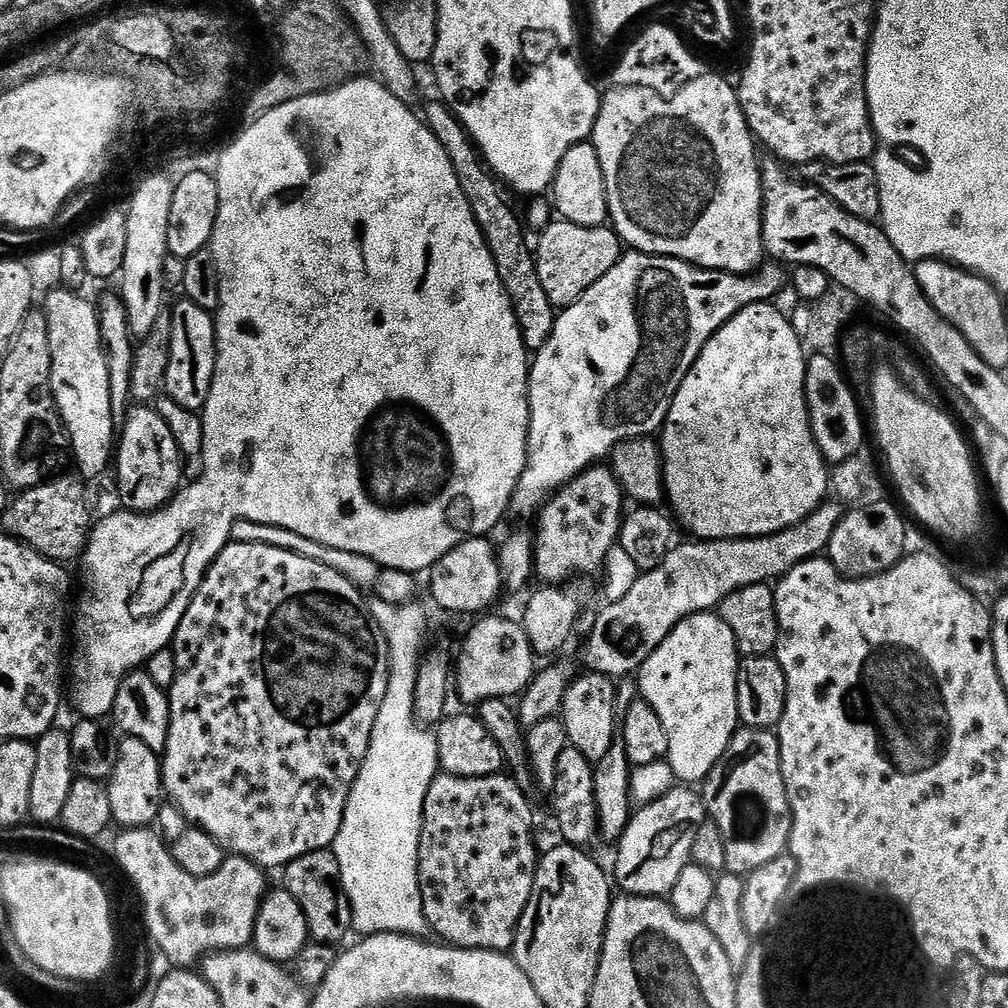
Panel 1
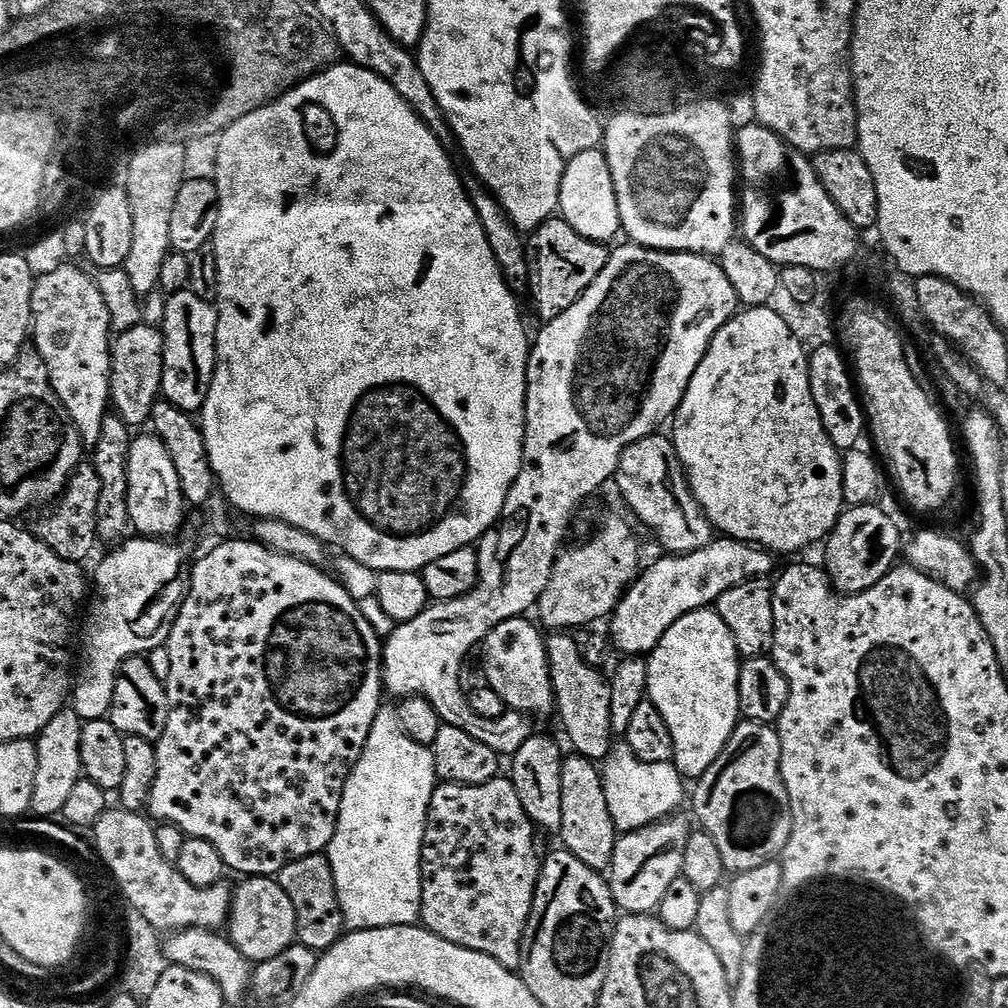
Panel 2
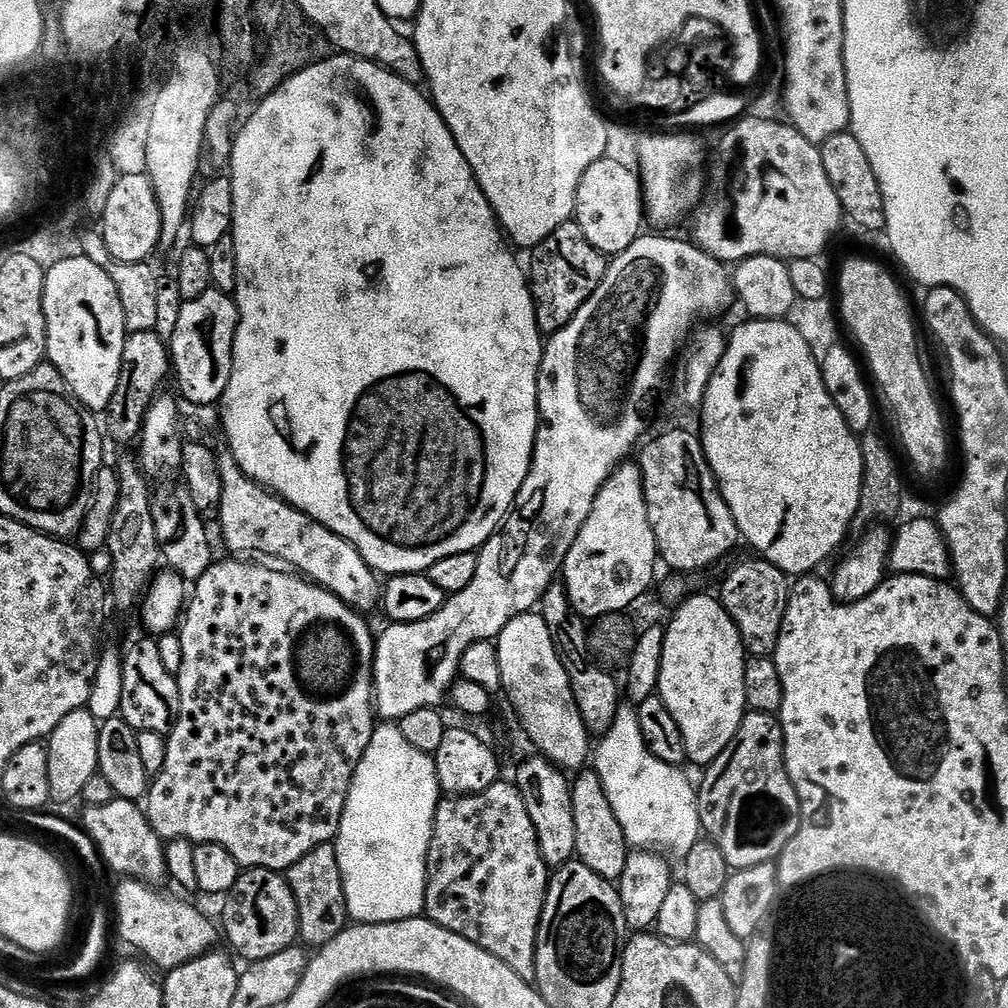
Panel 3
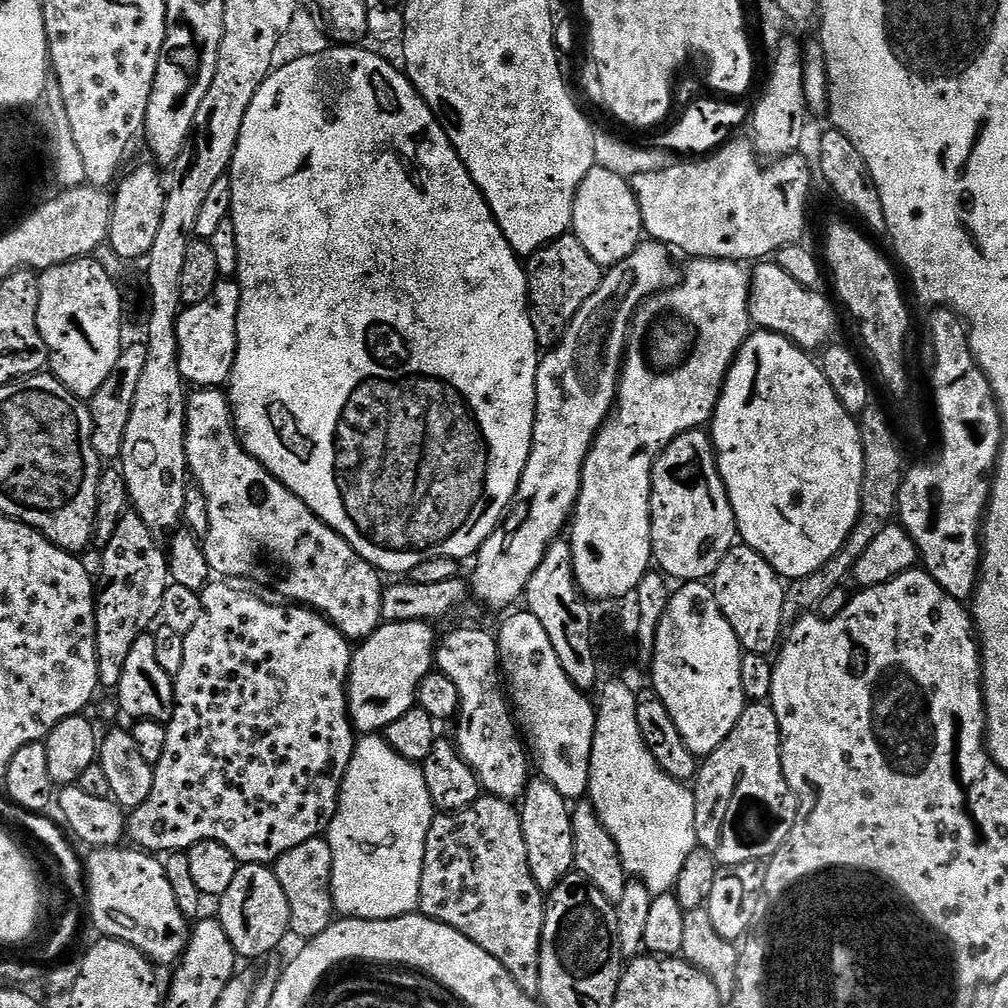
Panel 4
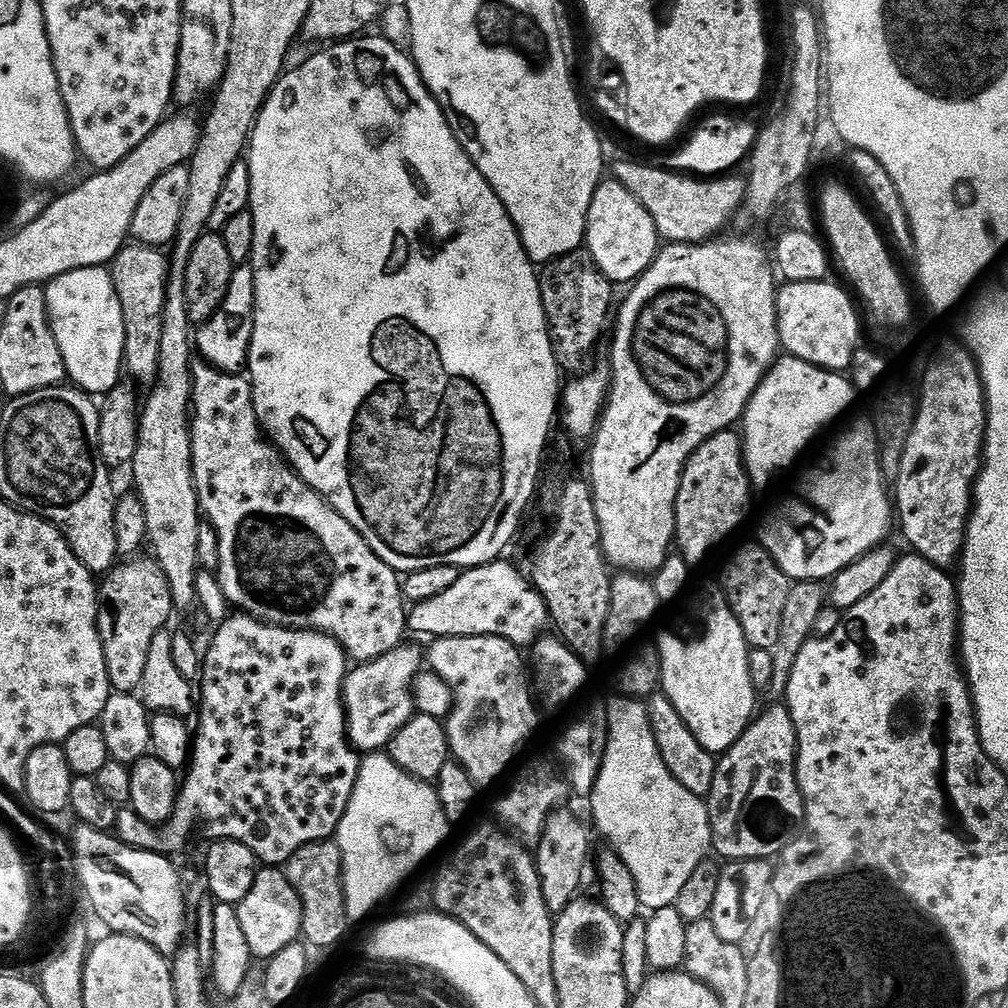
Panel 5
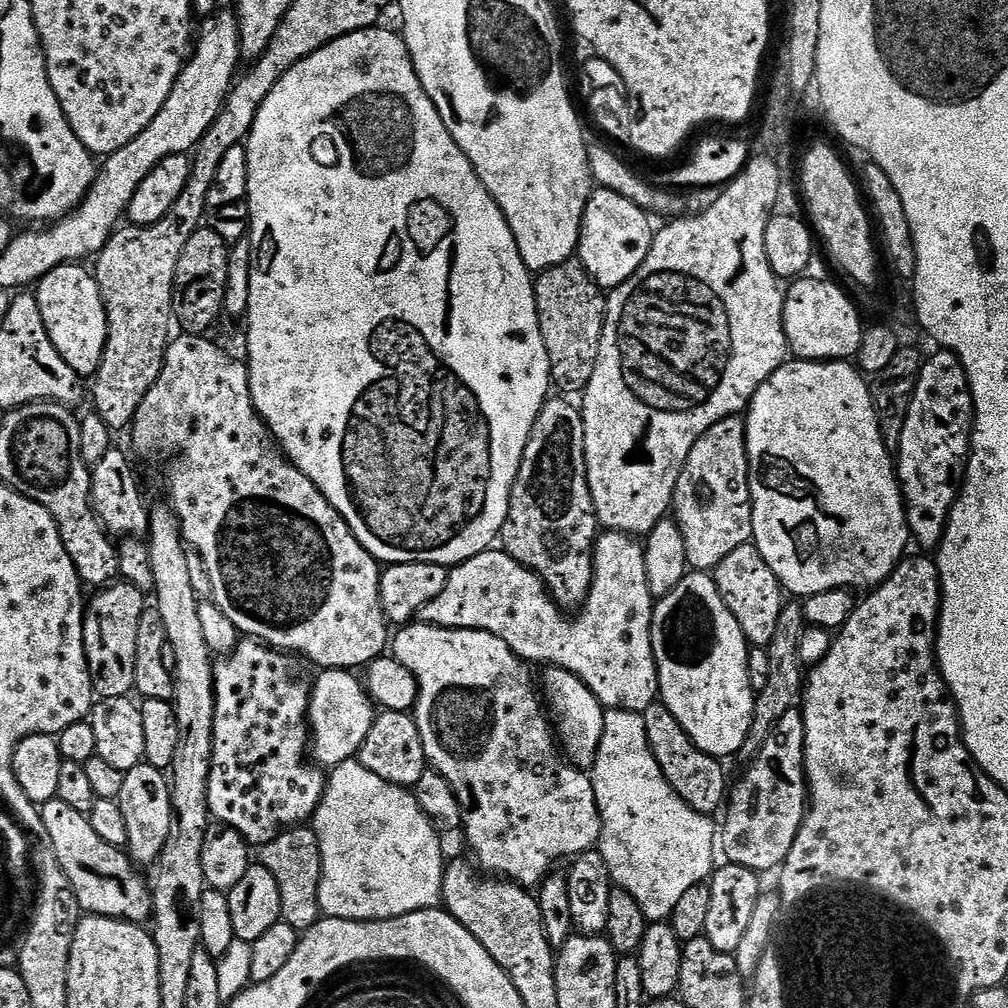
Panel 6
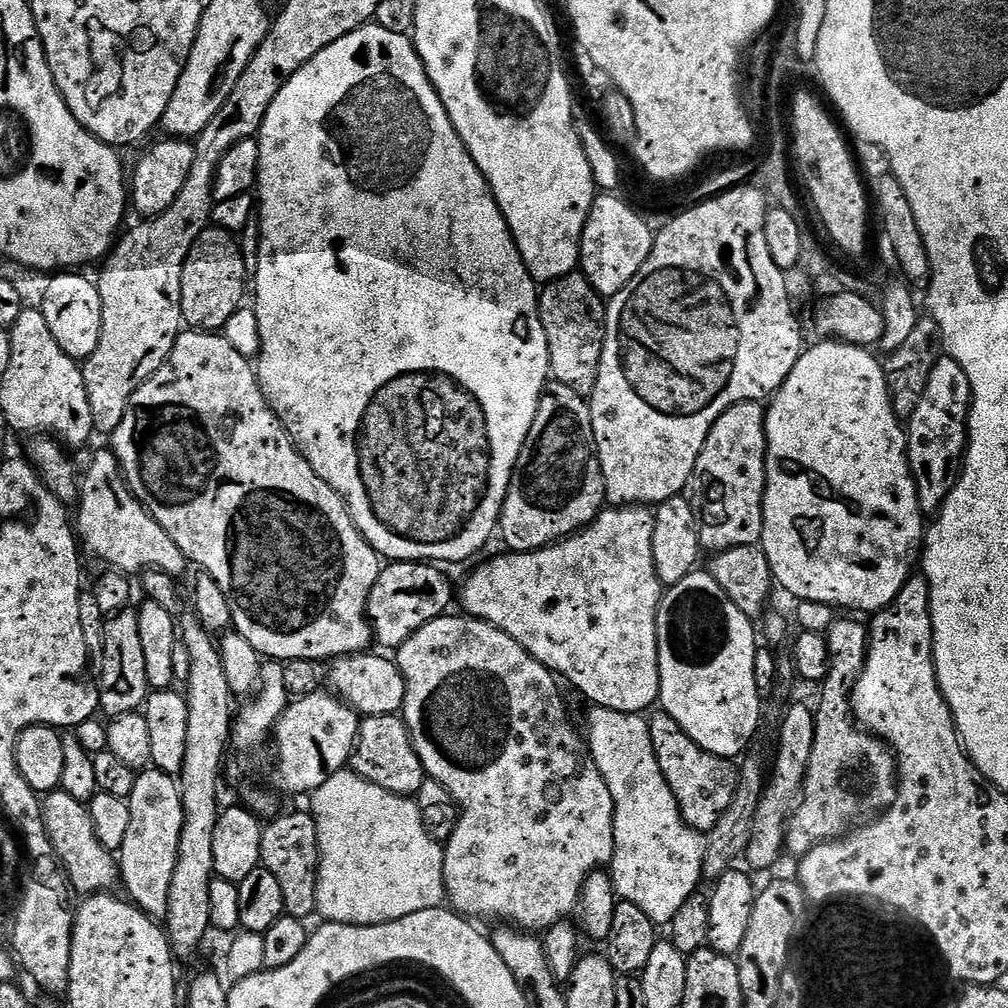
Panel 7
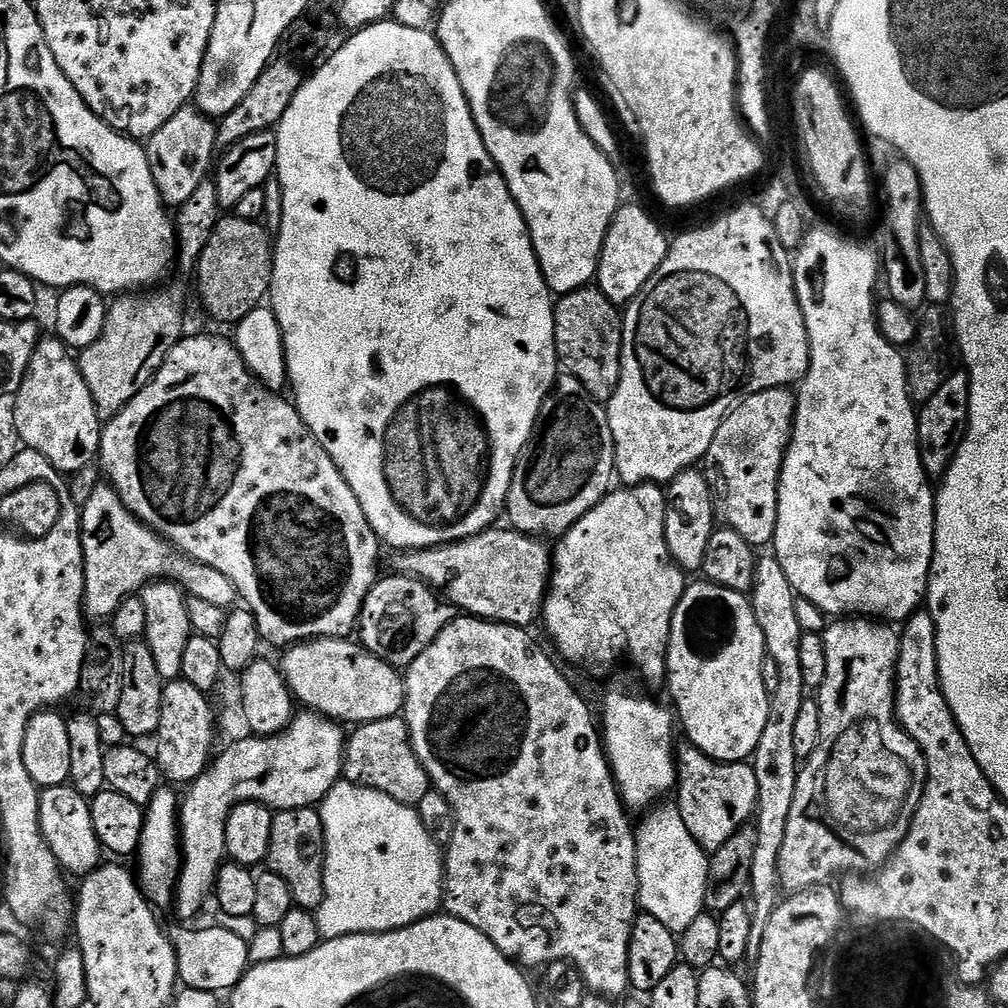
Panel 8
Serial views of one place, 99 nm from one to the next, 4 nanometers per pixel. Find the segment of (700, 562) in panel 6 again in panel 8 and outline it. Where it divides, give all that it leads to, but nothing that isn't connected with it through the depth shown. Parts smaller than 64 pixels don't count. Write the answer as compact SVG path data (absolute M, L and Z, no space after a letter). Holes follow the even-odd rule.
M787 387L767 388L745 395L744 401L737 408L735 405L716 425L716 433L706 444L706 460L708 456L708 464L712 467L706 472L707 479L714 482L717 493L720 491L724 495L723 523L757 545L771 545L772 534L776 529L776 486L794 418L794 400L790 392L788 396L788 391Z

